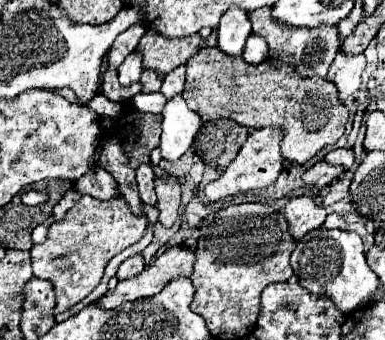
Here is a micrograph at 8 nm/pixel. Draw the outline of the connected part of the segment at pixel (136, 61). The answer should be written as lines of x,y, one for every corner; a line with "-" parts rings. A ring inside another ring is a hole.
130,53
124,63
120,65
120,85
128,87
136,81
140,81
140,73
142,73
142,59
134,57
134,53

